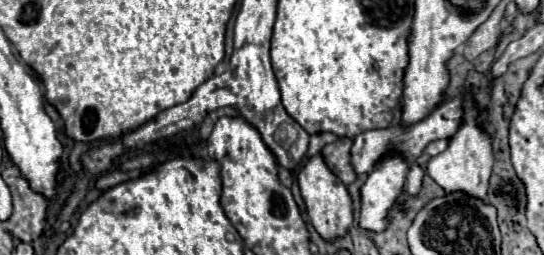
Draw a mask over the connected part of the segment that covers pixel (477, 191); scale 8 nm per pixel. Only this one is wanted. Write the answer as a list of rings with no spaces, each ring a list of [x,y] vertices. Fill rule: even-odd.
[[[465,96],[465,120],[457,134],[449,140],[449,148],[435,158],[429,160],[427,164],[427,174],[449,194],[449,192],[469,192],[469,196],[477,196],[479,200],[485,200],[487,196],[487,184],[491,176],[491,166],[493,166],[493,150],[491,150],[491,134],[483,132],[475,124],[475,102]]]

